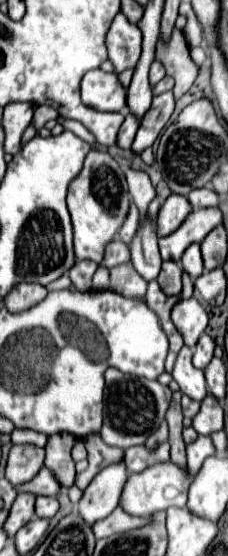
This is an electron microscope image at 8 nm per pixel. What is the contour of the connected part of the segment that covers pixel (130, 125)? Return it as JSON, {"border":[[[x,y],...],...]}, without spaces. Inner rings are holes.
{"border":[[[126,115],[124,123],[122,123],[120,131],[118,131],[118,137],[116,137],[116,147],[128,151],[130,145],[132,145],[132,141],[134,141],[134,135],[136,135],[138,127],[140,127],[140,121],[132,119],[132,115]]]}

